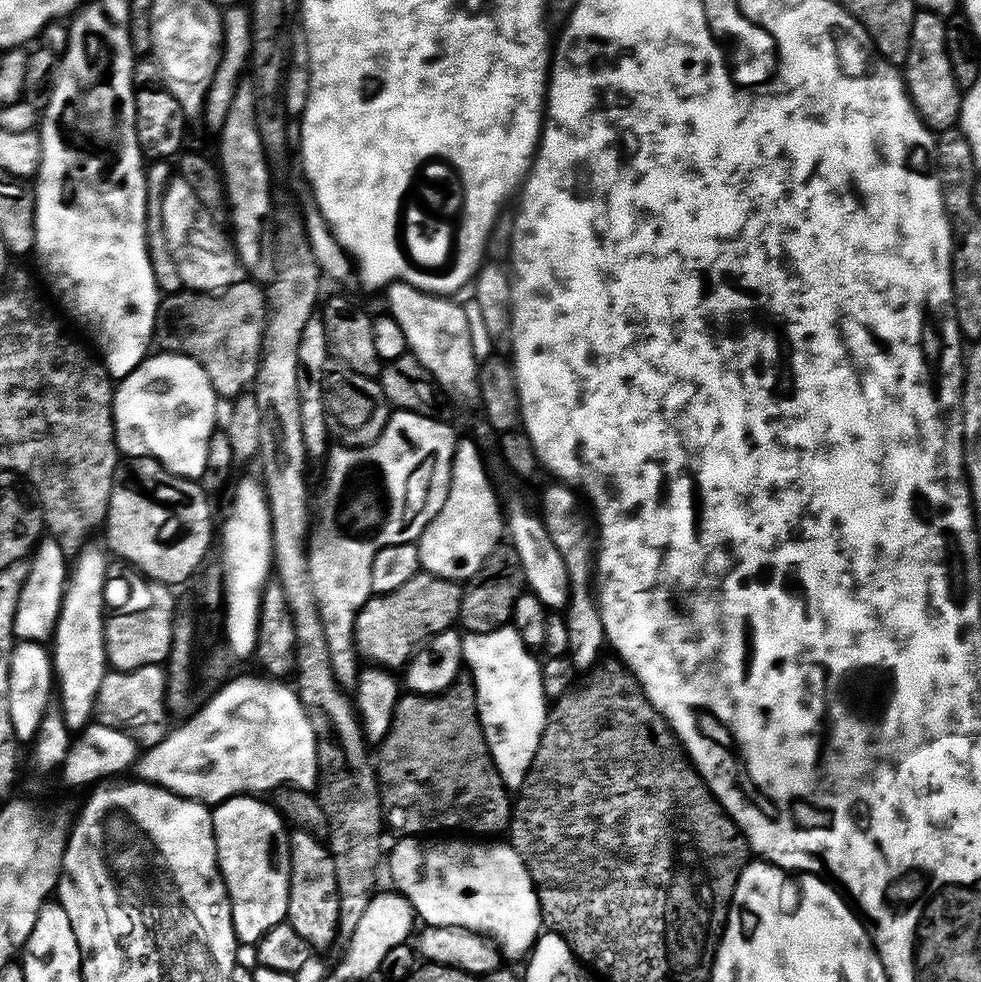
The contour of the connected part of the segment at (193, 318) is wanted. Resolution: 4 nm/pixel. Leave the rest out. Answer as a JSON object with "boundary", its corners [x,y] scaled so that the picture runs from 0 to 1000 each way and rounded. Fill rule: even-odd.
{"boundary":[[[246,287],[222,298],[183,296],[170,302],[169,326],[170,322],[171,338],[179,353],[176,355],[188,360],[193,357],[192,349],[196,349],[198,365],[212,378],[229,404],[245,404],[254,398],[256,390],[264,388],[265,367],[269,364],[275,329],[275,305],[264,288]],[[224,349],[228,351],[219,358],[220,350]]]}

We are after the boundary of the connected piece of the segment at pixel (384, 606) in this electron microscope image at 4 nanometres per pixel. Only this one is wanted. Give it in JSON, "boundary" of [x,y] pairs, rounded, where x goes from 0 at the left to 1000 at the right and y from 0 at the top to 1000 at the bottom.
{"boundary":[[[435,585],[424,586],[401,604],[380,606],[373,615],[375,623],[368,622],[363,631],[363,660],[375,664],[376,677],[415,681],[428,661],[468,632],[472,608],[473,599],[466,592]]]}

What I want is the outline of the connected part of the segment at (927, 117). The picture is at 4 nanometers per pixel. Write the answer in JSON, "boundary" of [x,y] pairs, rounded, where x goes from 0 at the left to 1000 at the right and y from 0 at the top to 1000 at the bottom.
{"boundary":[[[935,11],[926,64],[919,73],[930,107],[938,115],[939,122],[951,132],[970,132],[979,125],[981,93],[975,86],[966,54],[965,31],[966,25],[959,13]]]}

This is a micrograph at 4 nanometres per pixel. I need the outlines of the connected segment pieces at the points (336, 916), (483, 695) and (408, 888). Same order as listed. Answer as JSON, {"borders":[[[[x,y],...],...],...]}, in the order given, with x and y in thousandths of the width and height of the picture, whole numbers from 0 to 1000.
{"borders":[[[[299,846],[296,858],[298,897],[293,940],[319,963],[334,961],[338,956],[340,958],[344,956],[347,943],[347,907],[343,875],[338,873],[337,867],[315,846]]],[[[525,638],[510,640],[507,644],[477,646],[473,651],[473,670],[475,680],[481,683],[480,696],[485,703],[485,718],[489,728],[489,738],[493,740],[493,751],[497,753],[498,763],[507,784],[519,803],[534,801],[542,777],[550,763],[552,747],[559,738],[561,712],[555,702],[555,682],[551,673],[546,673],[547,665],[539,660]]],[[[412,853],[404,859],[404,865],[399,865],[398,880],[400,876],[400,896],[409,912],[412,912],[420,921],[425,934],[438,945],[478,945],[480,949],[491,949],[502,952],[511,962],[526,964],[528,968],[534,969],[550,953],[550,941],[552,945],[552,930],[550,928],[550,910],[546,906],[546,899],[542,897],[542,891],[538,889],[536,878],[530,873],[521,858],[506,859],[510,857],[490,857],[485,853],[473,853],[477,855],[420,855],[424,853]]]]}

